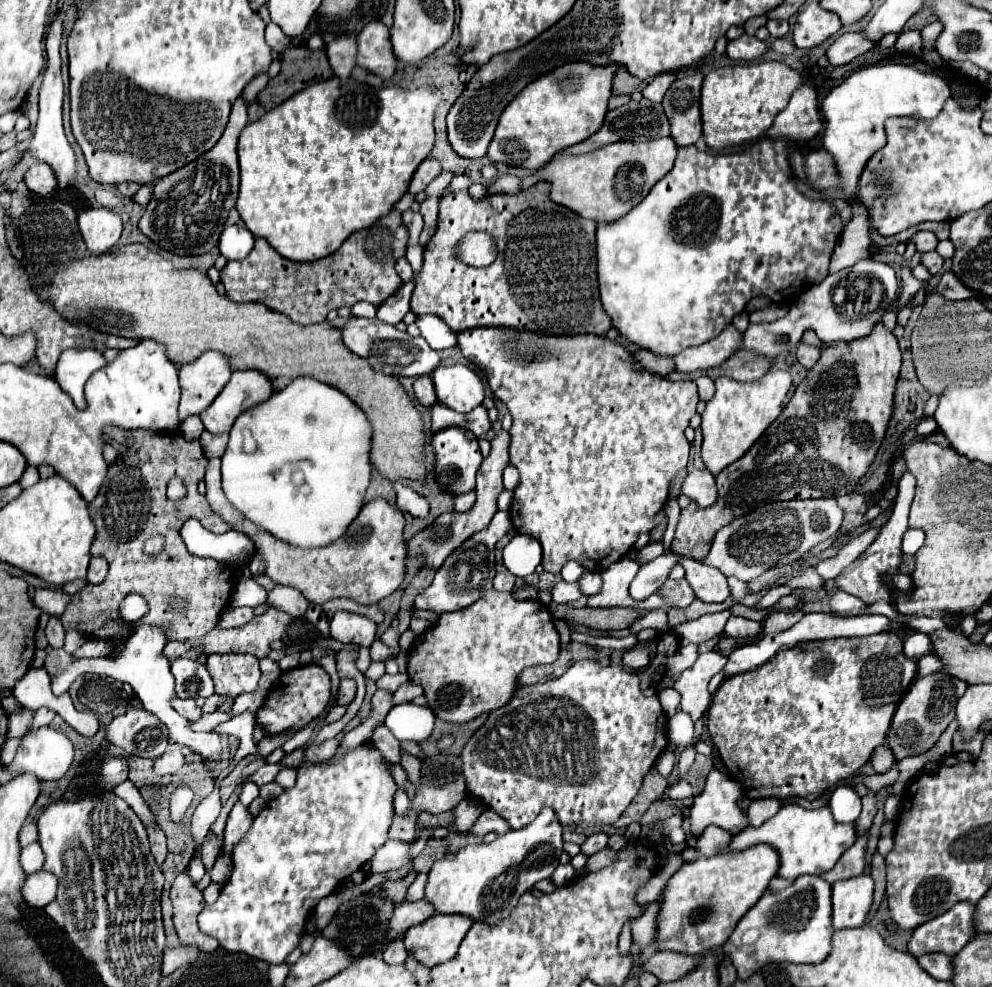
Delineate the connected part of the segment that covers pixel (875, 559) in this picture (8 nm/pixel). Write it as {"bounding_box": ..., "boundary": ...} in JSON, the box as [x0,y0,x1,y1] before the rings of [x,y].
{"bounding_box":[834,474,916,604],"boundary":[[[904,474],[902,480],[898,482],[898,496],[894,502],[894,512],[890,516],[890,520],[880,528],[880,536],[852,562],[848,564],[836,578],[834,584],[836,588],[860,598],[864,604],[874,604],[878,600],[888,600],[890,592],[892,592],[892,584],[886,580],[888,572],[898,572],[898,564],[900,564],[900,544],[902,544],[902,536],[908,530],[908,512],[910,512],[910,504],[914,498],[914,486],[916,480],[912,474]]]}

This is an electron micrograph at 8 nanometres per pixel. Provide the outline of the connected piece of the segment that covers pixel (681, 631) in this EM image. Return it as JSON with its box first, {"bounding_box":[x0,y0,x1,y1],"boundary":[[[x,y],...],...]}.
{"bounding_box":[674,610,730,644],"boundary":[[[724,610],[718,614],[706,614],[676,626],[674,634],[680,644],[700,644],[714,636],[720,636],[728,618],[730,618],[730,610]]]}

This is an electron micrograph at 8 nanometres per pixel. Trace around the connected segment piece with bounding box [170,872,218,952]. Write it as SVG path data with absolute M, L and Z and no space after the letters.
M188 872L178 874L172 888L170 888L170 900L174 906L174 928L178 932L180 944L194 944L202 952L214 952L218 948L218 942L214 938L208 938L200 932L196 924L196 916L204 908L202 892L196 888Z

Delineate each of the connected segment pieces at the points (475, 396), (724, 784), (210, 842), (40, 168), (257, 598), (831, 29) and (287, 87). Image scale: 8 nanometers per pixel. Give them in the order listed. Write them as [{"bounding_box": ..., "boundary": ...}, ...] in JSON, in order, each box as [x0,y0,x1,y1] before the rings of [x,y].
[{"bounding_box":[432,364,484,412],"boundary":[[[464,364],[438,366],[432,372],[432,380],[438,402],[456,412],[470,412],[484,400],[482,380]]]},{"bounding_box":[690,768,748,834],"boundary":[[[716,768],[706,772],[706,786],[702,794],[694,798],[690,812],[690,830],[702,832],[706,826],[716,824],[732,834],[748,826],[746,812],[740,806],[740,784],[728,776],[722,776]]]},{"bounding_box":[200,832,220,870],"boundary":[[[208,832],[206,840],[200,846],[200,860],[202,860],[204,868],[210,870],[214,866],[214,862],[216,862],[218,856],[220,856],[220,842],[216,840],[216,836],[212,832]]]},{"bounding_box":[24,162,56,196],"boundary":[[[38,162],[38,164],[30,166],[28,172],[24,174],[24,182],[26,182],[26,186],[28,186],[32,192],[36,192],[36,194],[40,194],[40,196],[48,196],[50,192],[56,190],[54,172],[52,172],[52,168],[50,168],[48,164],[44,164],[44,162]]]},{"bounding_box":[230,578,266,608],"boundary":[[[248,578],[248,580],[242,580],[242,582],[236,582],[236,586],[232,588],[232,594],[230,594],[230,606],[236,608],[236,606],[260,606],[264,604],[264,596],[266,596],[266,588],[256,582],[254,578]]]},{"bounding_box":[794,4,842,48],"boundary":[[[808,4],[796,20],[794,26],[794,44],[798,48],[814,48],[822,44],[828,36],[836,34],[842,28],[842,22],[836,14],[820,8],[818,4]]]},{"bounding_box":[258,46,332,110],"boundary":[[[288,46],[282,52],[282,70],[268,86],[258,94],[258,104],[264,110],[272,110],[288,100],[292,94],[304,90],[308,84],[314,84],[318,78],[328,80],[332,70],[326,60],[324,50],[310,52],[308,48]]]}]

